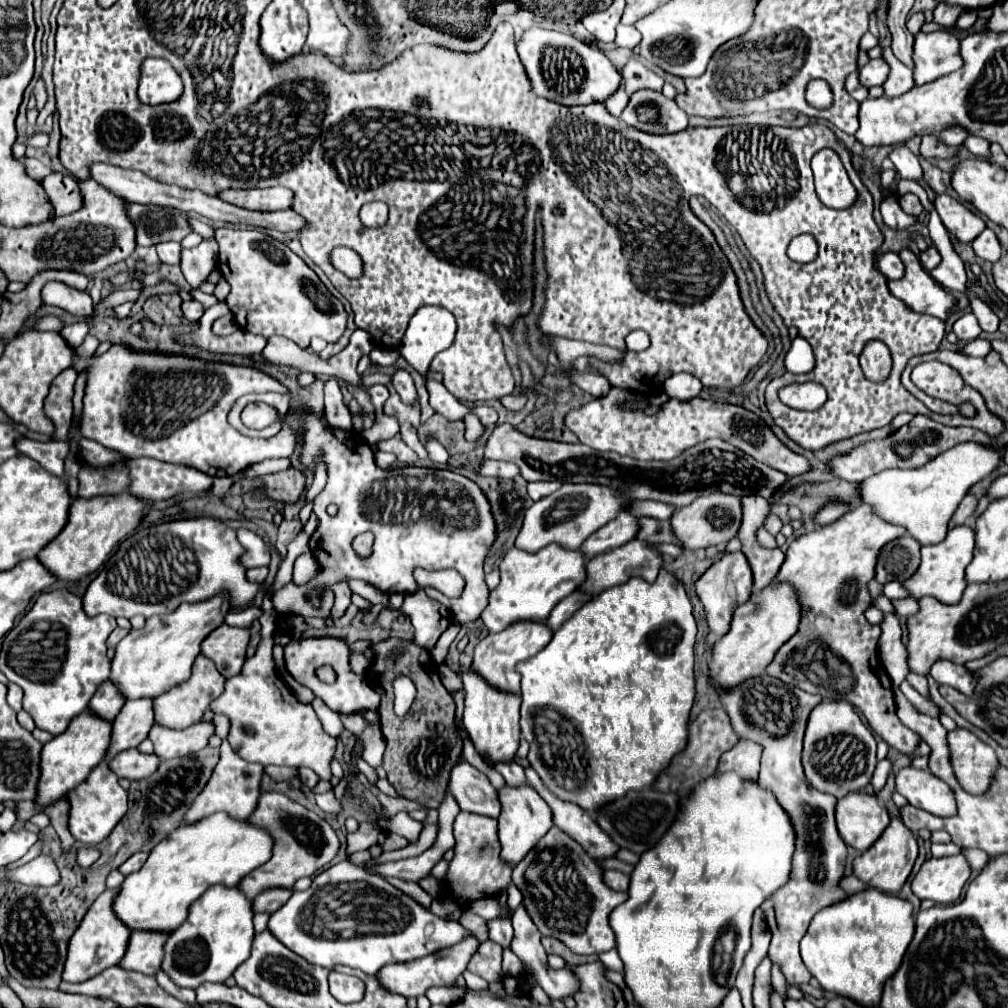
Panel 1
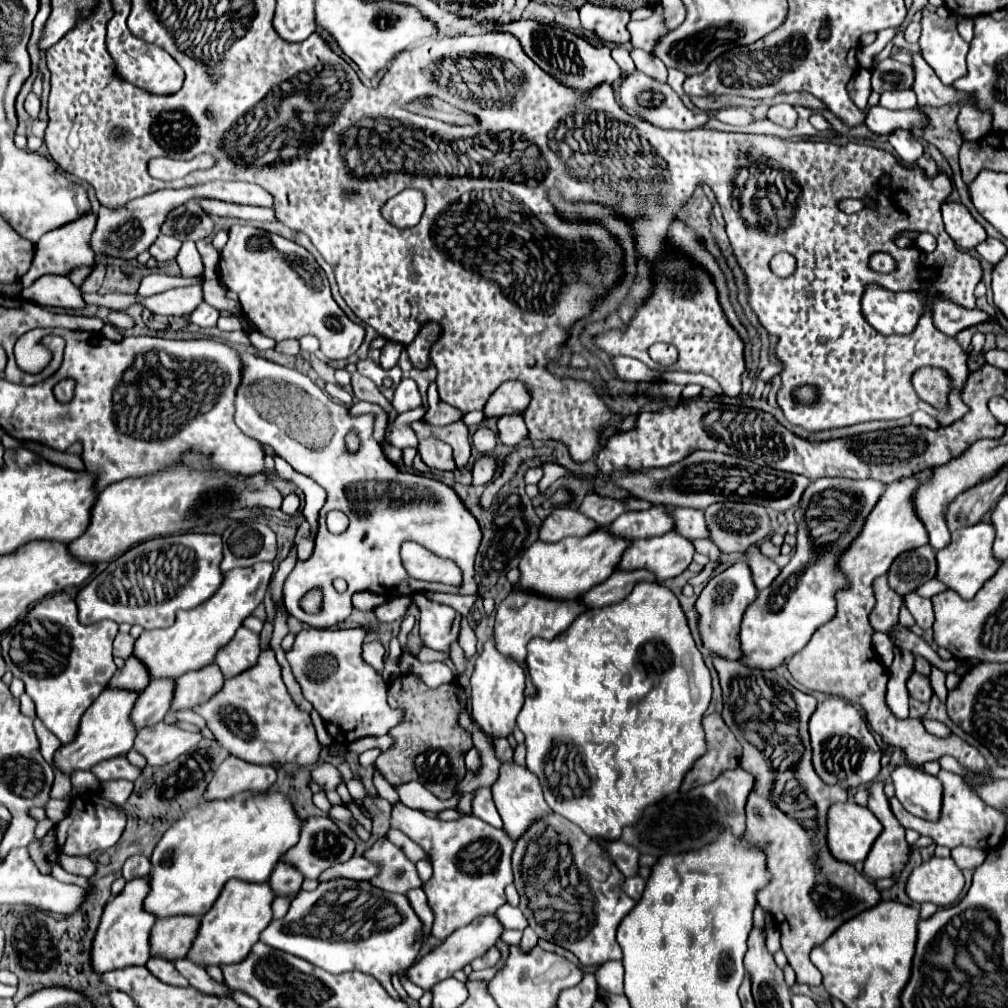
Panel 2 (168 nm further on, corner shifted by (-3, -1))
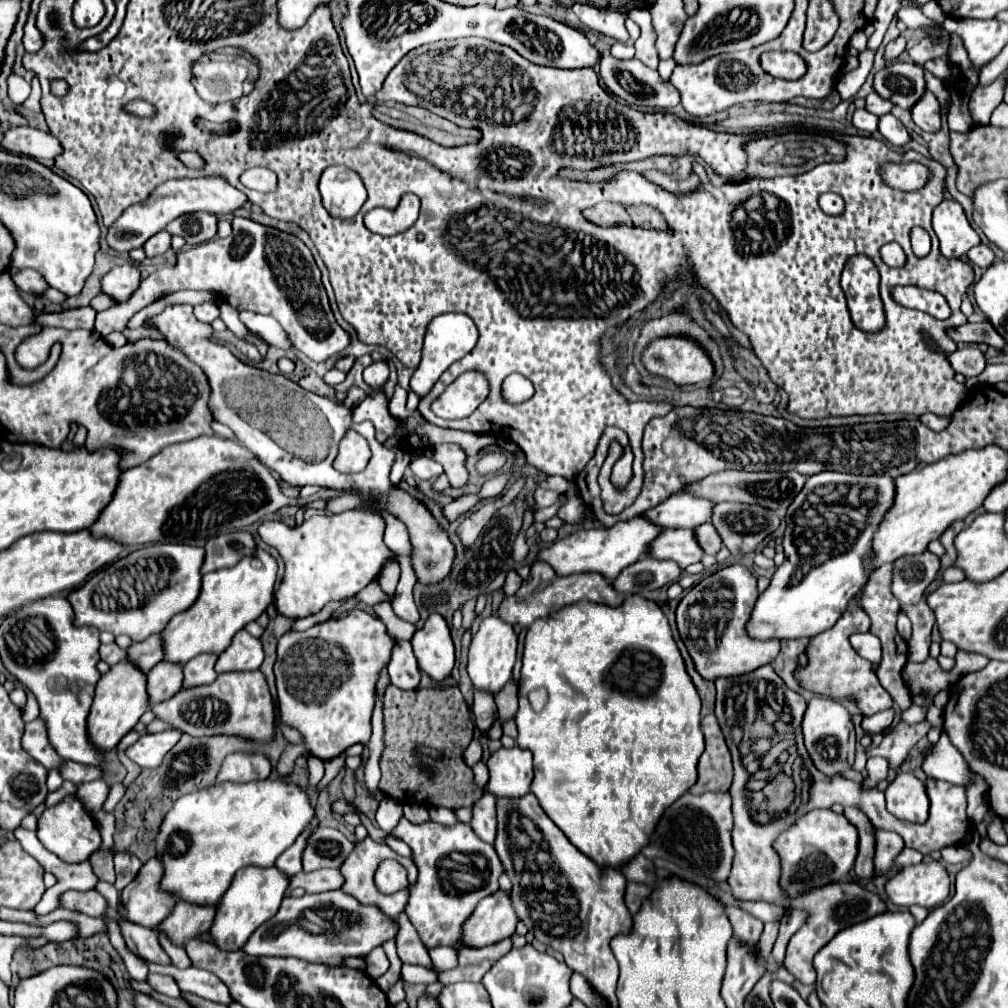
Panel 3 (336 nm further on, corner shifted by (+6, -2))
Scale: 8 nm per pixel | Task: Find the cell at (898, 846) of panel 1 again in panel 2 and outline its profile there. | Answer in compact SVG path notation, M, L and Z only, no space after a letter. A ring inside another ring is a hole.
M882 782L870 784L866 808L880 820L882 832L863 862L863 874L870 880L898 876L910 858L910 846L904 840L904 828L896 822L888 798L882 792Z

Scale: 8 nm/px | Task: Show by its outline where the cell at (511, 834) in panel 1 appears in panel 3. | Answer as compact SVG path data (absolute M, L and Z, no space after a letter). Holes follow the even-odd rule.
M513 747L499 749L491 753L487 759L489 767L489 783L487 791L497 799L523 797L529 793L529 785L533 779L531 751Z

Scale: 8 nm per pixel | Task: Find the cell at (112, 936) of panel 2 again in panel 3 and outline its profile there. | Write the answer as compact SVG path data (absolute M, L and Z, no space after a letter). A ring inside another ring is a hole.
M149 859L137 873L137 877L121 891L119 907L123 919L143 927L159 925L173 909L175 897L165 895L159 889L163 867L159 859Z

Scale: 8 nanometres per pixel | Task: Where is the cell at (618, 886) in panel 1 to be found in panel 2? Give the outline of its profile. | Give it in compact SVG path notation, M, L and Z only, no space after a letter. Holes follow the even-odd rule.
M640 876L626 878L626 882L624 882L622 888L624 888L624 892L626 892L630 898L634 898L634 900L638 902L640 896L642 896L642 892L644 892L644 888L646 888L646 880L640 878Z

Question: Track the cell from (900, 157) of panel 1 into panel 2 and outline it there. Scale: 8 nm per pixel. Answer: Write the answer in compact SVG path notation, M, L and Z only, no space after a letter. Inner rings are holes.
M894 130L888 136L888 142L892 144L892 148L896 150L896 154L900 156L900 160L904 164L914 164L920 156L922 156L922 144L912 136L910 130Z

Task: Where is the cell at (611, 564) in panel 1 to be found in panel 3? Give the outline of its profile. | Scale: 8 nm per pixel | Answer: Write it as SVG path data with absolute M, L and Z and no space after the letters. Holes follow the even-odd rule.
M663 529L653 543L649 543L649 557L675 561L681 569L691 563L697 563L703 555L701 547L695 541L693 529Z

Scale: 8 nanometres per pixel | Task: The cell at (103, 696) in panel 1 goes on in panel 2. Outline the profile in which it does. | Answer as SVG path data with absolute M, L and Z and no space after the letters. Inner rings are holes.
M130 656L126 660L126 666L116 670L114 678L110 680L110 688L124 688L124 690L144 690L150 682L150 674L146 666L136 658Z

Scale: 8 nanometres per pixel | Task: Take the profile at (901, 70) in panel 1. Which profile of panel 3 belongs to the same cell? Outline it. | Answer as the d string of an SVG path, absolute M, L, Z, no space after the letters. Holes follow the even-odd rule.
M871 93L871 95L867 95L867 111L871 111L873 115L887 115L887 113L891 113L891 109L895 107L893 103L889 103L889 101L885 101L885 99L881 99L877 93Z

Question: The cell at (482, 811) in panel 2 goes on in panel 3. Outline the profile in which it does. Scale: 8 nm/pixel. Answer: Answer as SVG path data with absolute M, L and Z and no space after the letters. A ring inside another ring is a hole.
M483 793L483 797L477 799L477 803L471 807L471 811L473 811L471 827L477 833L477 837L481 837L487 843L493 843L495 833L497 833L495 803L497 803L497 799L491 793Z

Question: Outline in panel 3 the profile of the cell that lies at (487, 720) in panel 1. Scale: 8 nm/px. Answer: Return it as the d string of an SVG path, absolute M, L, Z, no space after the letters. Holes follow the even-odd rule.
M497 615L483 619L477 635L471 641L471 649L469 649L467 673L473 681L473 687L477 691L489 691L491 695L497 695L503 689L503 685L511 679L515 657L517 657L517 635L513 627L501 621Z

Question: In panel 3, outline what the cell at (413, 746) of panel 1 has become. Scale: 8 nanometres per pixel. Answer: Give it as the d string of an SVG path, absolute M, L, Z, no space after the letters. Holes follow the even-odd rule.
M393 685L387 687L385 691L385 741L387 749L381 757L381 781L379 789L401 801L401 803L429 803L429 807L447 807L447 809L457 809L457 807L471 807L483 791L477 791L473 787L473 771L463 763L463 751L473 739L473 723L471 715L467 709L467 703L461 695L461 691L455 685L433 685L429 689L415 689L415 691L403 691ZM419 749L437 749L445 759L417 759Z

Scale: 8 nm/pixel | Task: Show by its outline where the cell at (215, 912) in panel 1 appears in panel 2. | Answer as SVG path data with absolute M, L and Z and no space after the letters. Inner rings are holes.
M236 878L226 882L222 894L218 896L218 902L214 902L214 906L204 914L198 938L194 940L188 958L198 962L200 966L242 962L242 958L246 958L250 948L258 942L260 932L270 924L274 898L276 898L274 890L270 888L268 882L254 884Z

